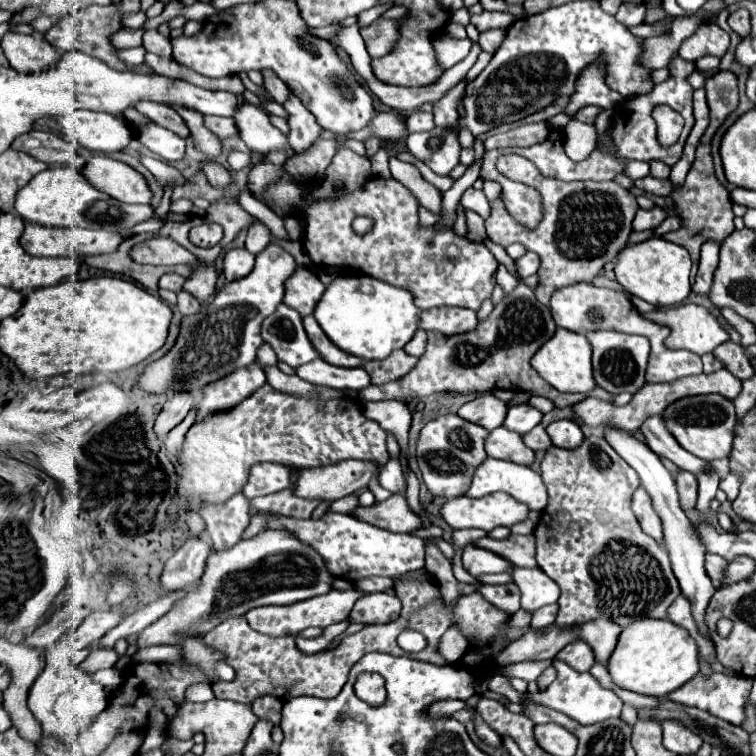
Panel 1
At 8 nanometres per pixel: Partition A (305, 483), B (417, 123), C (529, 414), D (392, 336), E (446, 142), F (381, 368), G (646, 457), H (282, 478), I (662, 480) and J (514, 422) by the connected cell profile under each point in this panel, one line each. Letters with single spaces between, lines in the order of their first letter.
A
B
C J
D
E
F
G I
H

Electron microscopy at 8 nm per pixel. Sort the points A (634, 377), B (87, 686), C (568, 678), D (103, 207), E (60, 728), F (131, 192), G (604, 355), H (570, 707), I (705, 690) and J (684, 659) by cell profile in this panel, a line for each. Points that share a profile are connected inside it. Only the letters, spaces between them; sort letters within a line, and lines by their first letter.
A G
B E
C H
D
F
I
J

